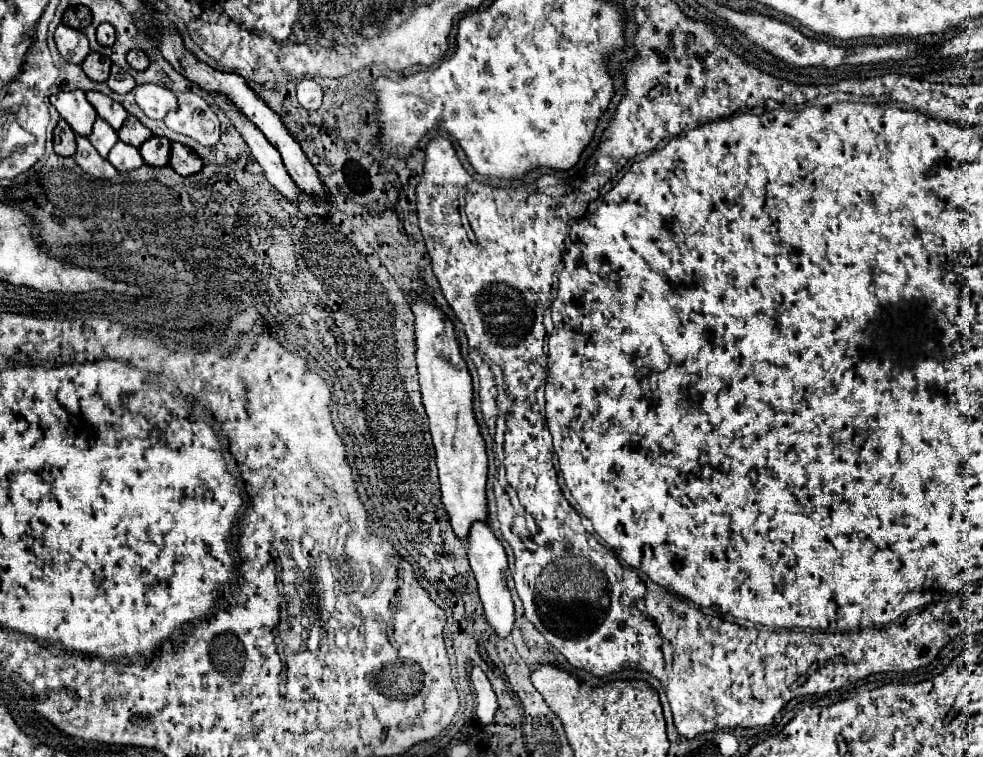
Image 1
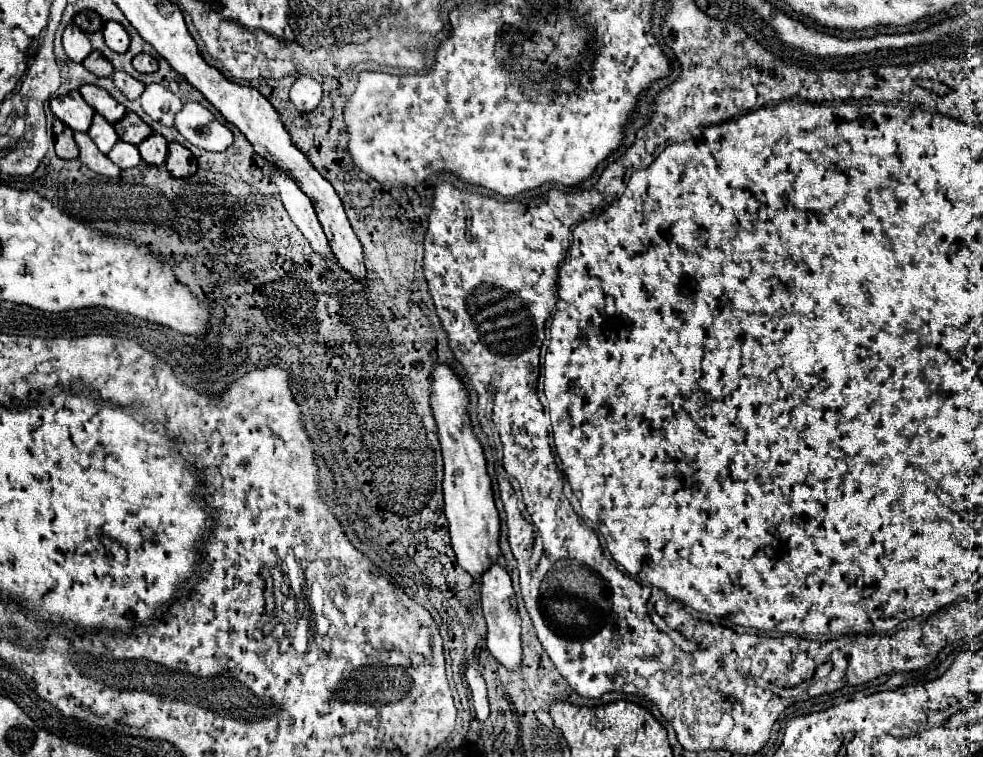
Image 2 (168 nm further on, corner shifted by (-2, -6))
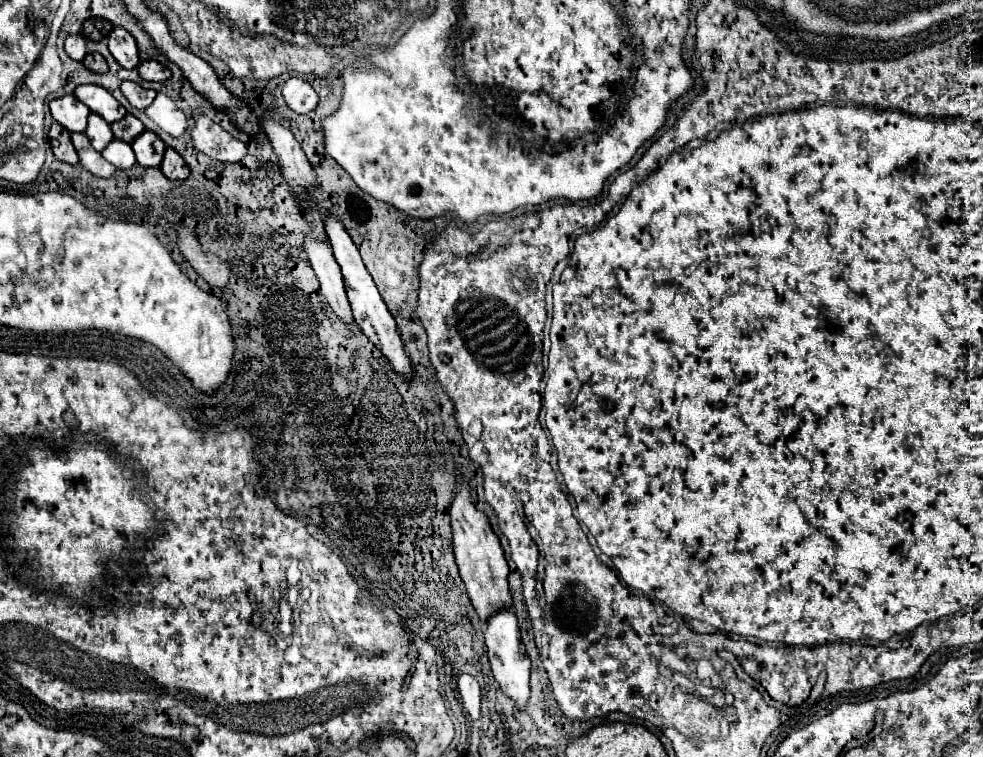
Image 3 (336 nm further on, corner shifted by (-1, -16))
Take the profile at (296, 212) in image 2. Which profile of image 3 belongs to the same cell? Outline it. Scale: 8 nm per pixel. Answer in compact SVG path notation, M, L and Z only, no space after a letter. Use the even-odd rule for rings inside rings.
M307 234L305 252L309 256L311 268L315 270L321 282L321 292L327 298L333 312L347 324L353 324L353 314L351 314L347 294L345 294L345 282L343 282L343 276L341 276L341 270L333 256L331 246L327 242L317 240L313 234Z

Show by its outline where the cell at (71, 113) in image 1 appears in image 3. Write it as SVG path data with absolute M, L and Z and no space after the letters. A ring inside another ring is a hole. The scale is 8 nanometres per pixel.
M73 94L71 96L63 96L53 100L51 104L51 114L53 118L69 132L85 132L87 128L87 118L91 114L91 110L79 102Z

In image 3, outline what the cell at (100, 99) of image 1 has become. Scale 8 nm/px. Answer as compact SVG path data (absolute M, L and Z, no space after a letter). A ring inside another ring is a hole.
M83 84L75 88L75 96L87 106L91 108L91 112L99 114L107 124L113 124L117 120L121 120L127 112L125 108L101 86L95 84Z

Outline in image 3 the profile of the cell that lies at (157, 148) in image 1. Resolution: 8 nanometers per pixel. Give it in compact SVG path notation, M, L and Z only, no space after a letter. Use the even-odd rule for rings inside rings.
M145 130L141 136L137 136L137 140L133 140L133 152L135 152L135 158L141 166L149 168L149 166L159 166L161 160L163 160L163 152L165 152L165 144L163 140Z

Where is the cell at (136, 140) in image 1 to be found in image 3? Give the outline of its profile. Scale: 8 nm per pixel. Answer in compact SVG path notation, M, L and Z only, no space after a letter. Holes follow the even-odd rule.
M127 114L123 120L111 124L111 130L113 130L117 140L123 140L123 142L131 144L131 140L135 140L141 132L145 132L145 126L141 124L141 120L137 120L135 116Z

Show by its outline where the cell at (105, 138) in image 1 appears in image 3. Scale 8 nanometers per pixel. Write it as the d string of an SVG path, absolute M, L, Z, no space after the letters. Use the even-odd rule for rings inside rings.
M97 114L89 116L89 124L87 124L85 134L97 152L103 152L103 148L113 140L113 132L111 132L109 124L105 124L105 120Z

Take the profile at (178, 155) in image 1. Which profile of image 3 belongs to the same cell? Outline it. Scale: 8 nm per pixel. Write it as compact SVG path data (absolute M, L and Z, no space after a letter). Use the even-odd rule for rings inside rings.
M173 148L165 150L161 170L169 180L185 180L189 176L189 166L185 164L185 160Z

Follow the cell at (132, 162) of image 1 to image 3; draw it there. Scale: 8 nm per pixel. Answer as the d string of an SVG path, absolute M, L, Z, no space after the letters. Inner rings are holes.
M113 140L113 144L109 144L109 148L105 148L101 154L103 154L103 158L105 158L107 162L111 162L111 164L113 164L115 168L119 168L119 170L131 168L131 166L137 162L131 144L125 144L125 142L121 142L121 140Z

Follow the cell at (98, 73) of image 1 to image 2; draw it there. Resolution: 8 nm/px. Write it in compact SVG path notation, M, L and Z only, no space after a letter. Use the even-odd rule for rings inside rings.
M92 50L92 52L84 58L82 64L86 66L86 70L90 70L90 72L96 74L96 76L110 76L110 74L114 72L114 68L110 66L110 62L108 62L98 50Z

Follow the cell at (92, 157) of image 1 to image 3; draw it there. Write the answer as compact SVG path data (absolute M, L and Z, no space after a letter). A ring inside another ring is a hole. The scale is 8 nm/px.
M71 134L71 140L73 140L73 146L75 146L77 154L79 154L79 162L81 162L81 166L83 166L85 170L89 170L91 174L95 174L95 176L99 176L99 178L109 178L109 176L113 176L113 172L115 172L113 164L109 164L109 162L91 146L91 142L87 140L85 134Z

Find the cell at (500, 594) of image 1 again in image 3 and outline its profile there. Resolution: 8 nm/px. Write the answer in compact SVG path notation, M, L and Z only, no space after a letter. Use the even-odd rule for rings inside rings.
M503 608L503 610L489 616L487 630L485 630L485 644L487 644L489 662L491 662L491 670L493 670L495 680L499 682L501 690L509 698L513 698L519 708L523 708L527 698L529 698L529 668L531 668L531 662L525 654L525 646L521 642L521 634L519 634L519 626L517 626L517 616L511 608Z

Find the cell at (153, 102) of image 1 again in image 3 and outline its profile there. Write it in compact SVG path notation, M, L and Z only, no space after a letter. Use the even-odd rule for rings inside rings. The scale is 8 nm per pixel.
M159 94L151 106L145 108L145 114L167 134L171 136L181 136L187 130L187 120L185 114L175 106L175 102L165 96Z

